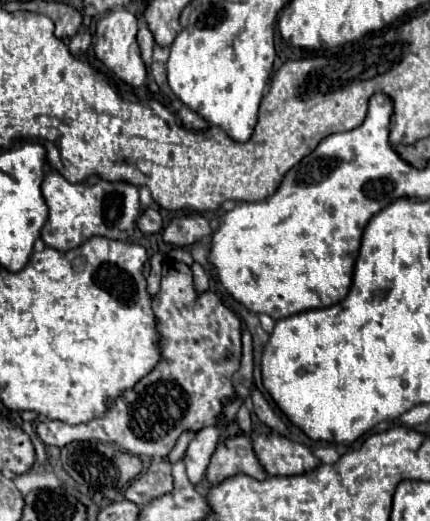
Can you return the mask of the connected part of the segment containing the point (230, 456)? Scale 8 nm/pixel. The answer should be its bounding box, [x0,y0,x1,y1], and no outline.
[207,435,267,487]

